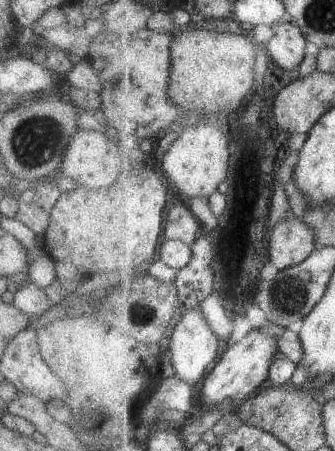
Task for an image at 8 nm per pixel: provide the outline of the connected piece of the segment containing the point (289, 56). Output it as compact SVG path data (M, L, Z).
M294 22L275 24L272 27L272 37L267 42L267 52L285 72L297 68L307 54L307 39L301 27Z

